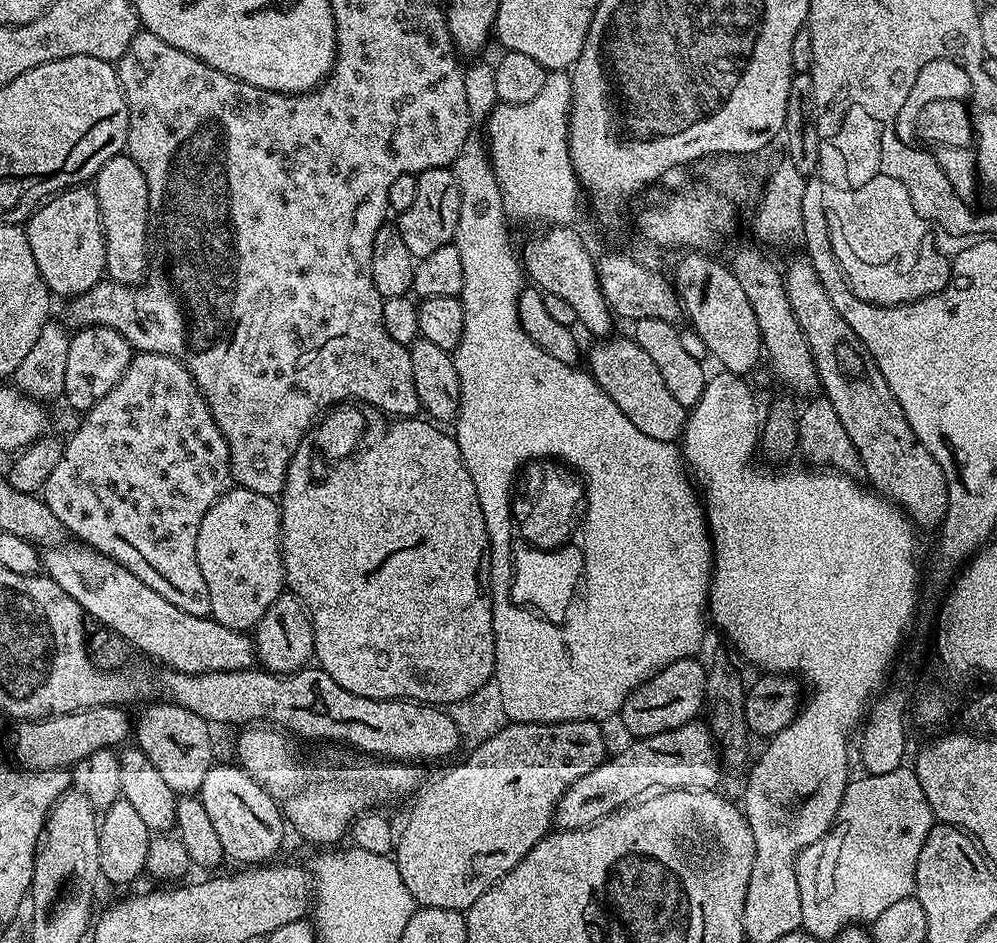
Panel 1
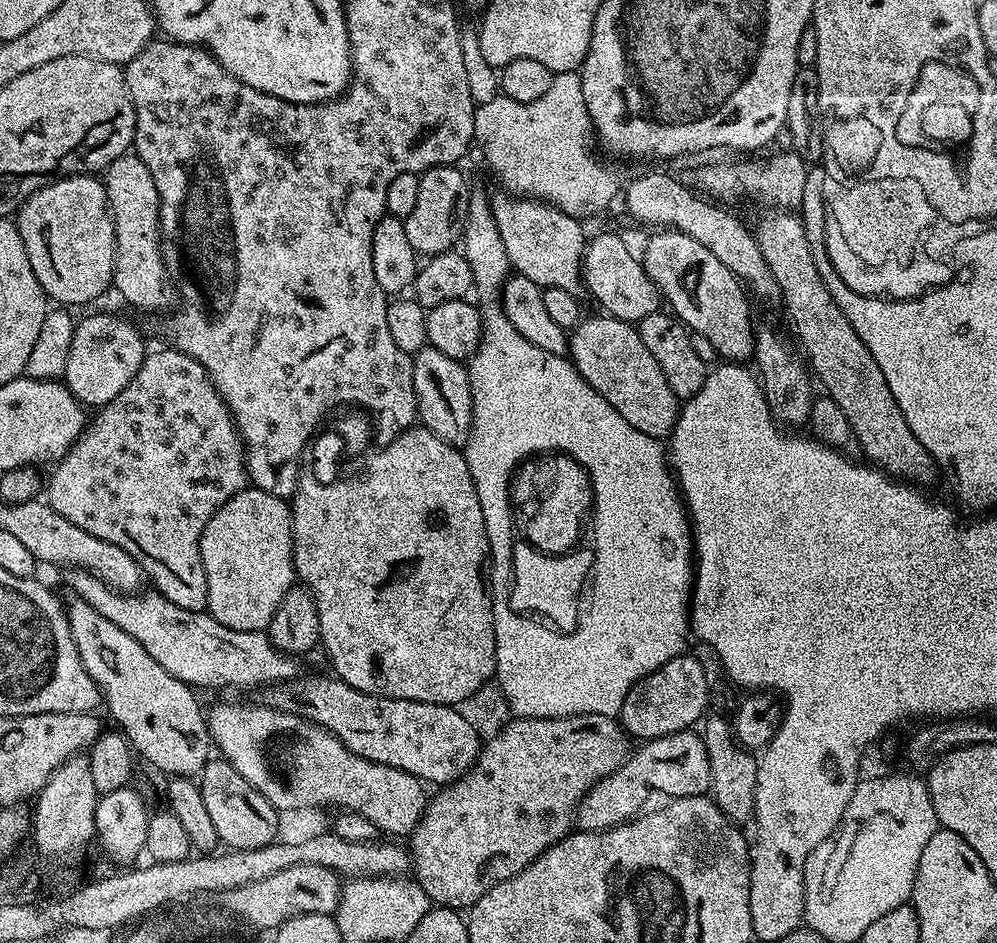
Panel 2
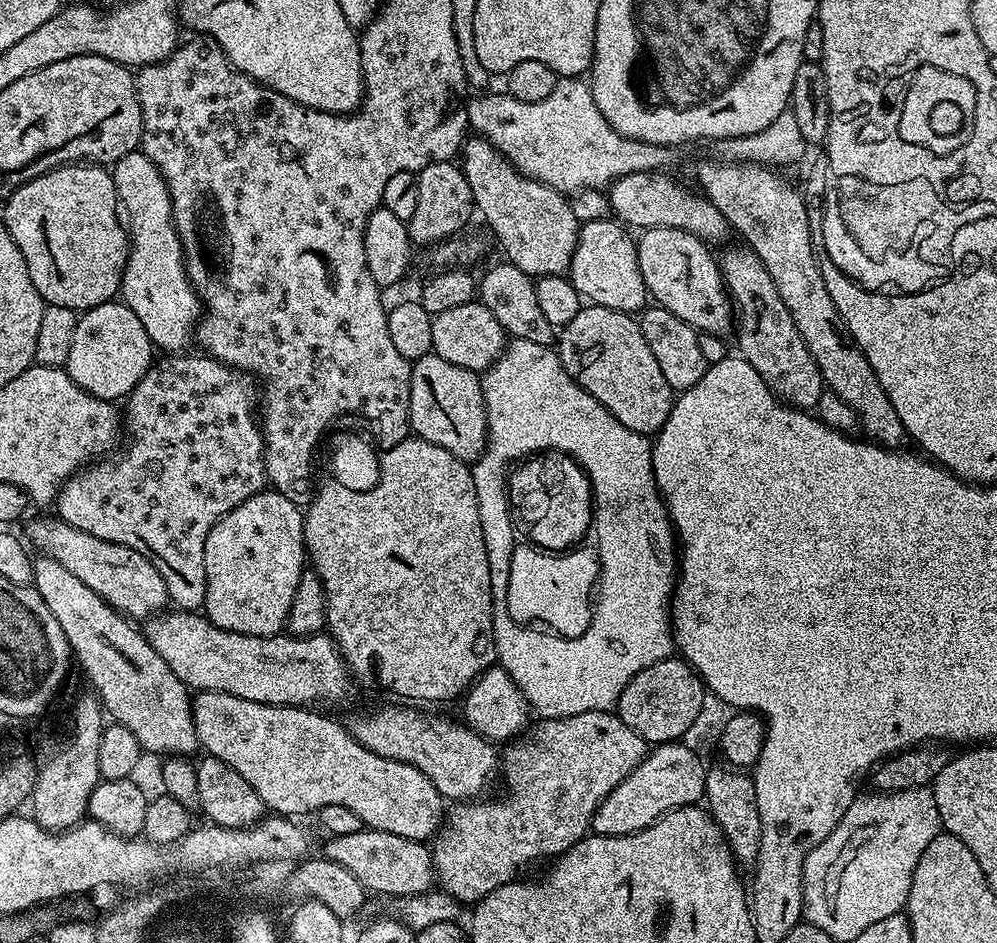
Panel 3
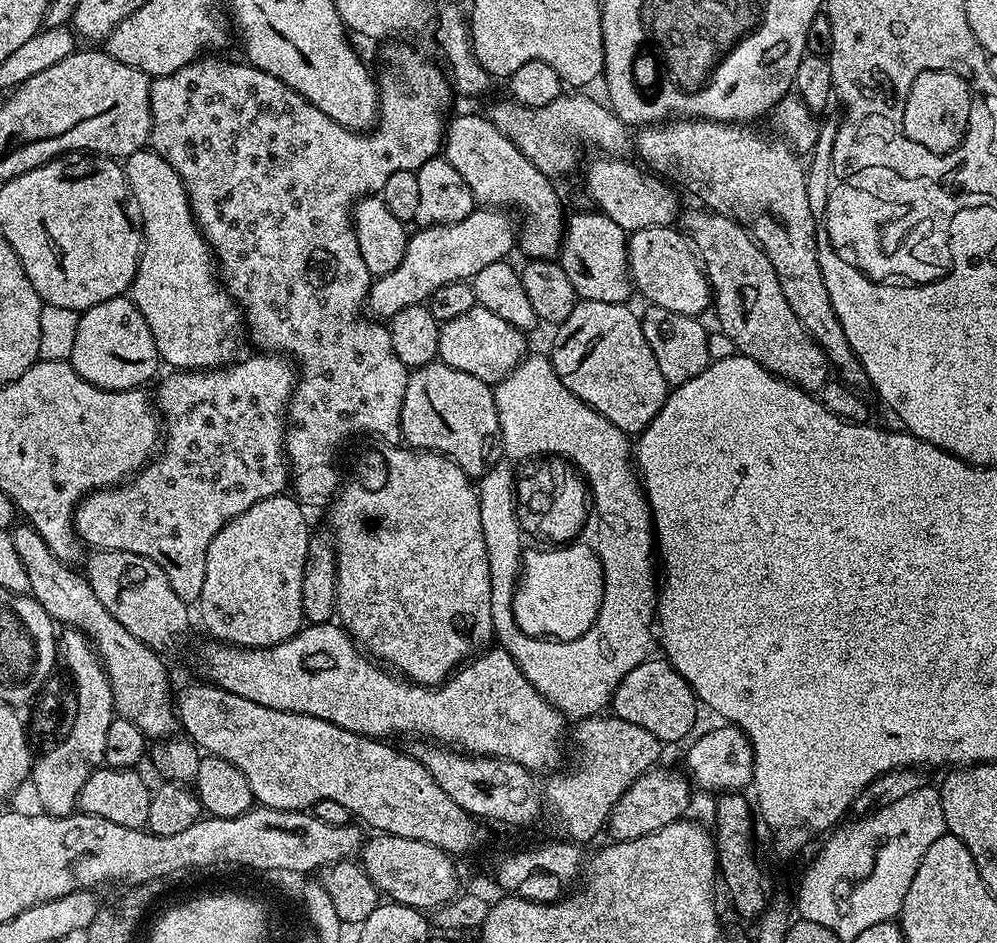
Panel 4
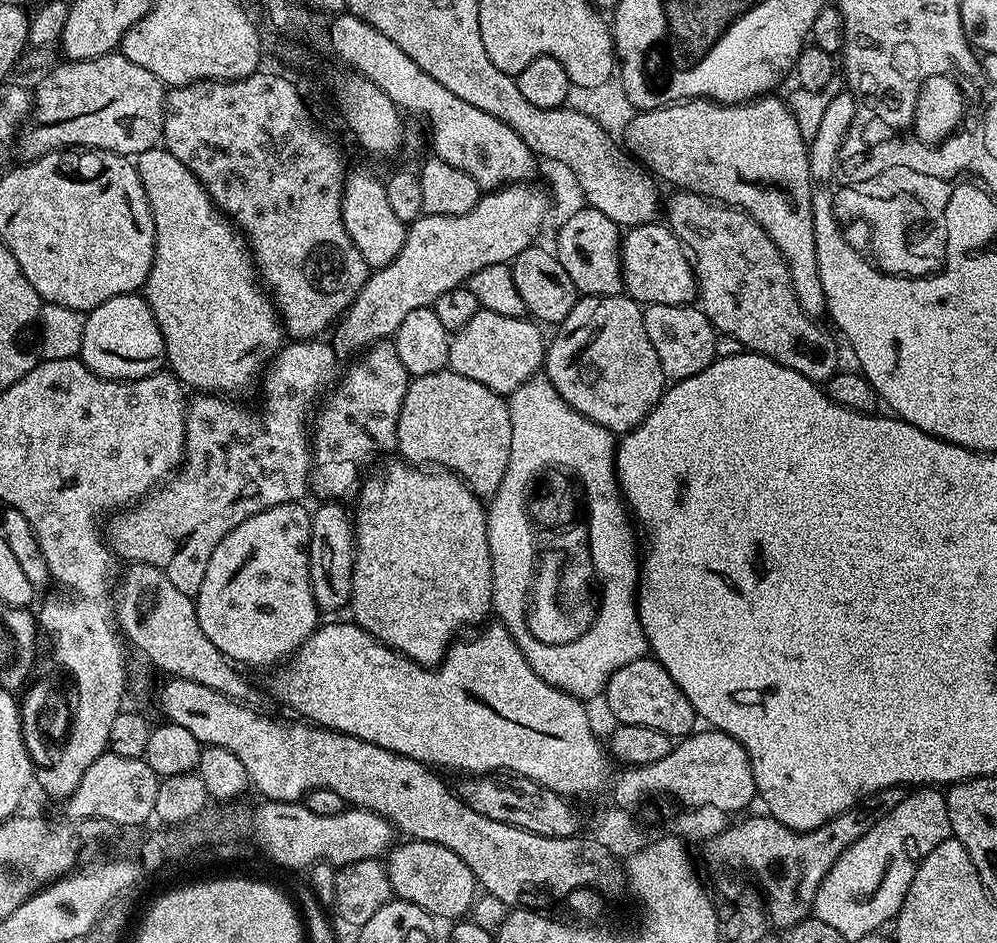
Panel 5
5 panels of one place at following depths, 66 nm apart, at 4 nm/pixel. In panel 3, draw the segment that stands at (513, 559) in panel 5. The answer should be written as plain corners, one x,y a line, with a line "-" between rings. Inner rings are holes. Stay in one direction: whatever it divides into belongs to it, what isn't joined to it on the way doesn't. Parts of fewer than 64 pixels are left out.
529,340
507,341
504,352
483,373
480,381
488,439
480,457
471,465
474,490
478,494
478,514
482,518
482,534
486,542
486,554
490,562
492,583
492,621
494,642
499,667
510,674
518,686
529,709
537,717
557,720
574,714
587,712
610,712
620,701
622,690
646,666
669,659
674,652
674,633
670,619
672,594
678,579
678,541
668,517
668,508
660,497
656,475
652,469
653,441
641,432
622,426
598,398
594,398
560,365
560,353
547,344
535,344
-
556,446
570,450
584,464
592,466
594,488
598,492
598,520
606,528
606,576
612,582
612,602
606,602
606,612
600,612
596,620
596,634
586,634
582,640
558,642
558,640
536,640
536,636
518,630
504,612
504,586
510,556
510,528
504,508
502,494
502,472
504,462
522,452

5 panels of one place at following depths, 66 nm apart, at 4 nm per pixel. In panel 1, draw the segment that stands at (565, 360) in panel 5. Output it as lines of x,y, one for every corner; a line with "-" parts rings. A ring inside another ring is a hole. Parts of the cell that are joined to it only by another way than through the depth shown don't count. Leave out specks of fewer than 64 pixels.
600,338
595,341
592,353
587,353
586,364
592,376
610,394
610,398
642,430
642,434
650,434
650,438
658,438
662,442
671,444
679,441
684,435
684,424
688,421
688,412
676,399
674,394
666,386
662,378
662,373
658,371
658,366
654,366
654,361
650,359
650,354
642,350
635,340
625,338

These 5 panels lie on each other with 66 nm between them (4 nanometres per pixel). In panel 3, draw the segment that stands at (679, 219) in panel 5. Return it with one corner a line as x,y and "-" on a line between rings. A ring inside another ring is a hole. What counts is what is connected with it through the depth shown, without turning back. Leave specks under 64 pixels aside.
739,247
730,249
718,260
724,287
732,300
734,337
740,347
739,355
762,374
762,382
766,382
768,389
784,403
801,410
815,409
818,398
826,390
824,375
810,350
806,350
806,342
802,342
802,334
798,334
798,326
794,326
786,302
778,298
778,286
774,286
766,266
762,266
751,248

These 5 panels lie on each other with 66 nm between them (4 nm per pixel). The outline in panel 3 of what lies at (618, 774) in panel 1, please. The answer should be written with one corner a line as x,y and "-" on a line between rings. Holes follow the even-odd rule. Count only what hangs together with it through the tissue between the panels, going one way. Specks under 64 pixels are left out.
684,742
657,744
642,763
605,798
592,815
591,831
597,836
629,836
655,824
676,808
696,806
704,799
706,764

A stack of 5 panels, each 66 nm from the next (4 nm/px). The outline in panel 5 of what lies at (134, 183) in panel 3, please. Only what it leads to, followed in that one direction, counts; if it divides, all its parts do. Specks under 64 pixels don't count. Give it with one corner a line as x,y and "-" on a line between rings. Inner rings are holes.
157,146
140,153
134,160
138,174
142,178
142,186
146,190
146,198
150,202
150,210
154,214
154,230
156,231
156,253
154,262
150,266
148,281
144,284
142,295
145,302
150,306
154,318
158,322
158,330
162,330
164,339
164,355
166,357
167,367
173,376
180,379
180,383
189,389
195,390
200,394
232,394
228,392
240,392
243,388
248,388
258,377
267,369
268,365
276,359
276,356
282,351
282,345
286,340
286,333
278,319
278,313
275,303
267,291
262,287
258,279
256,265
250,259
246,251
245,241
235,224
219,211
212,199
209,198
207,190
198,182
198,178
174,154
170,154
168,149
163,146

